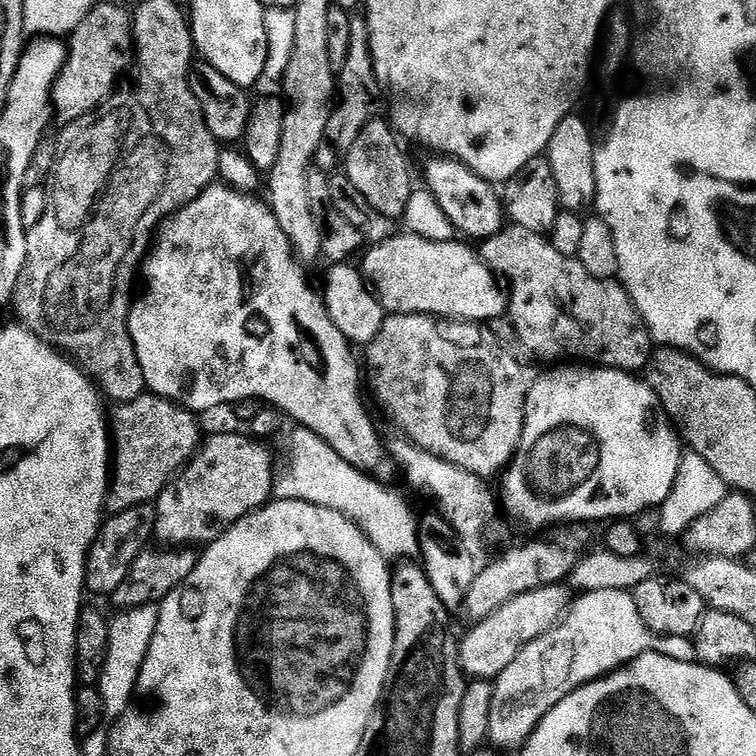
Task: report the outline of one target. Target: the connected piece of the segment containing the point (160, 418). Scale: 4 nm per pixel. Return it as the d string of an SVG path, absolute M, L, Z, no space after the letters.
M145 394L119 405L110 416L110 479L106 508L109 513L130 512L139 509L139 504L151 505L160 497L162 490L196 455L201 443L200 424L187 408L164 400L161 396Z

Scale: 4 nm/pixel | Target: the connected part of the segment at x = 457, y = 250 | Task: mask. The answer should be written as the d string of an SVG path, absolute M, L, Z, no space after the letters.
M392 234L387 240L373 243L363 253L362 276L385 313L435 316L453 322L485 322L505 315L508 307L505 289L498 283L496 273L473 249L471 252L456 238L427 240L403 235Z

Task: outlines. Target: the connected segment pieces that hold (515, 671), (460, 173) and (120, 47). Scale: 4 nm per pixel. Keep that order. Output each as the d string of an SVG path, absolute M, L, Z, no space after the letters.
M607 588L577 595L560 623L530 641L495 677L487 739L500 748L523 749L540 719L562 698L647 652L675 660L693 661L696 657L696 647L689 637L659 636L648 629L638 618L631 591Z
M432 158L424 168L426 191L436 199L442 214L461 237L473 236L476 242L488 240L494 234L504 231L506 213L502 196L489 181L474 175L466 165L451 158Z
M97 3L71 32L66 44L68 57L52 88L52 111L61 125L73 124L78 118L92 114L115 92L122 77L129 71L134 53L132 18L131 11L127 12L116 4Z

